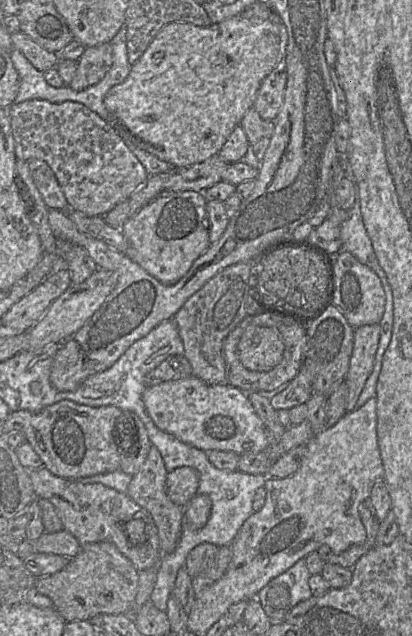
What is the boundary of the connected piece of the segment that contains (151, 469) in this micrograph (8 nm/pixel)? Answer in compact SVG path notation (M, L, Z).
M152 445L141 469L132 476L127 490L127 495L151 514L157 526L160 539L160 561L165 555L172 553L178 544L182 533L185 508L173 503L167 495L166 479L168 473L161 453L156 446Z

